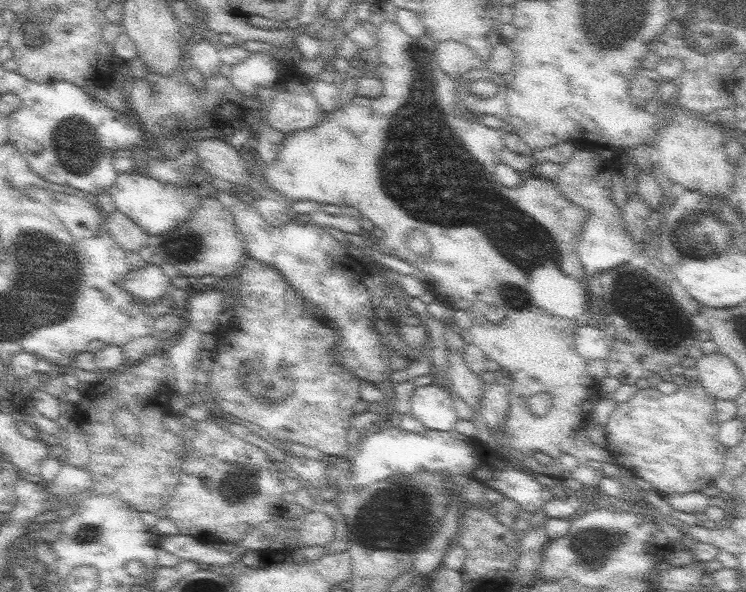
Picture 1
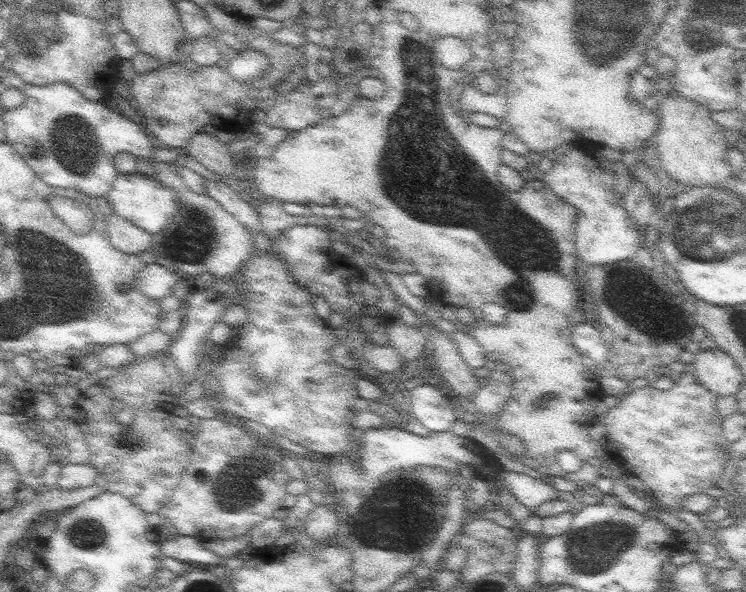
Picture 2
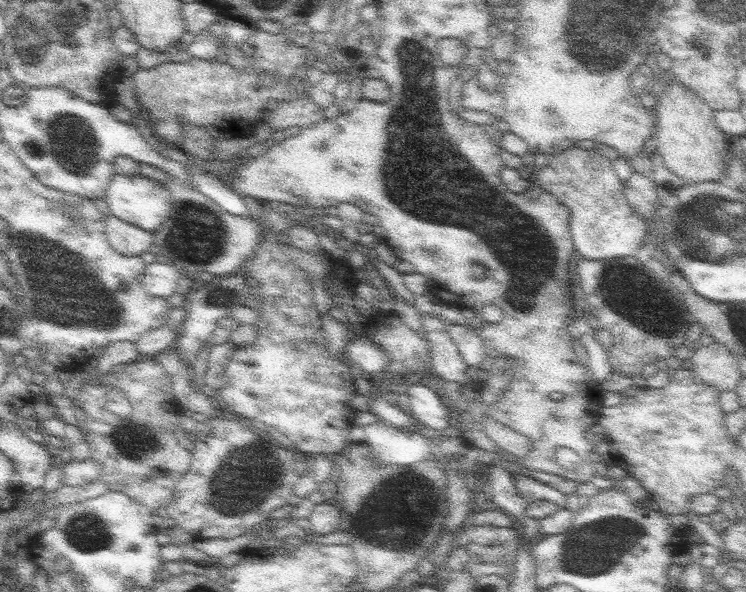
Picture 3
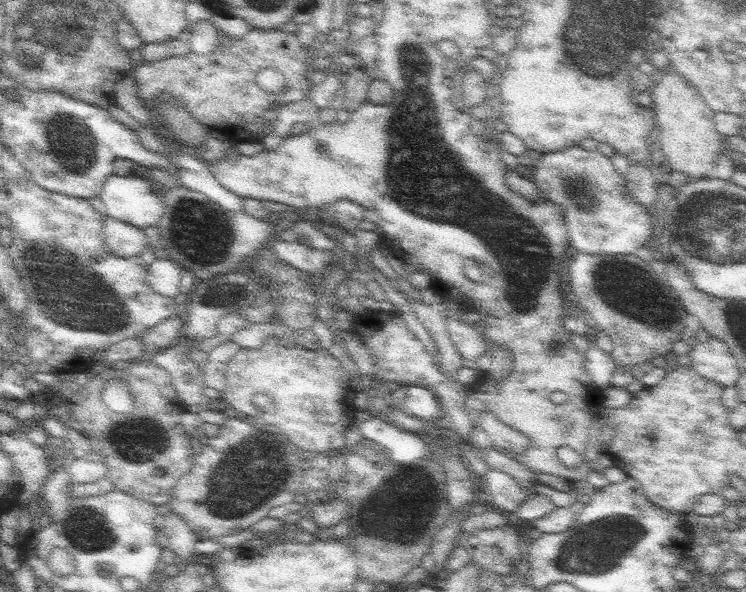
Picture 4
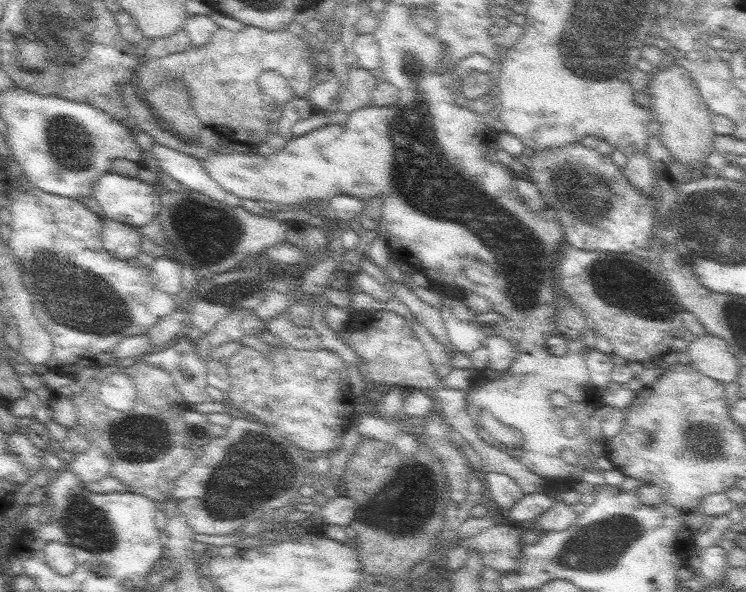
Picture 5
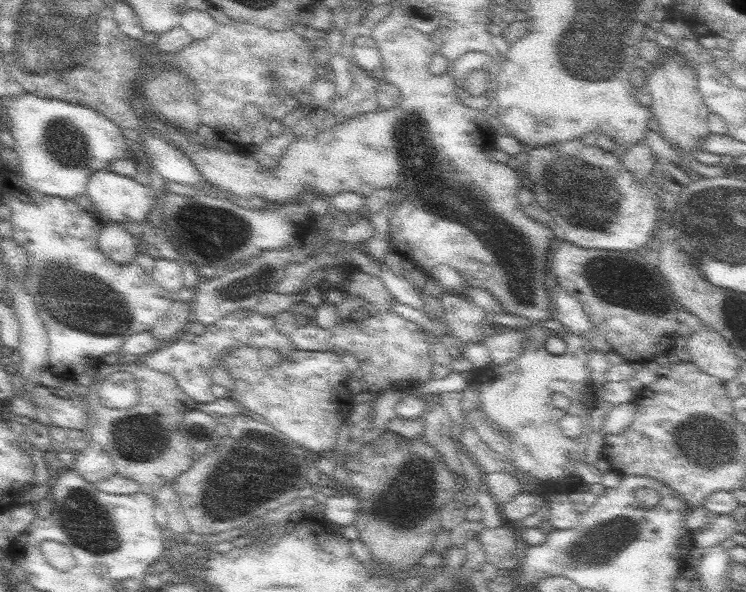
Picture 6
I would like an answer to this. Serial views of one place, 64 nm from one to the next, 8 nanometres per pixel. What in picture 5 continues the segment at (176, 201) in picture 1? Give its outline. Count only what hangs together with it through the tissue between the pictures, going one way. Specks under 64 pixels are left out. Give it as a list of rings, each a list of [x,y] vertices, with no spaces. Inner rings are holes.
[[[107,170],[105,174],[101,174],[97,178],[97,182],[91,186],[91,196],[97,200],[99,208],[105,214],[105,220],[115,220],[115,222],[123,222],[127,226],[145,226],[155,214],[159,214],[161,210],[161,192],[151,186],[145,184],[137,178],[129,178],[129,176],[121,176],[121,174],[113,174],[111,170]]]

